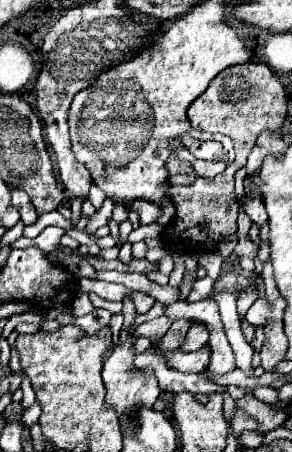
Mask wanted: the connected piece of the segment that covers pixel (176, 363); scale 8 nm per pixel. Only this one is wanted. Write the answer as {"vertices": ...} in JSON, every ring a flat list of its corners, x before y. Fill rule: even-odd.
{"vertices":[[176,349,176,351,170,351,166,355,166,361,168,361,170,367,174,367,174,369,178,369,182,373,200,373,202,369,208,367,210,351,200,349,200,351,194,351,194,353,180,353]]}

